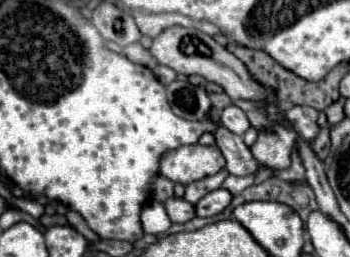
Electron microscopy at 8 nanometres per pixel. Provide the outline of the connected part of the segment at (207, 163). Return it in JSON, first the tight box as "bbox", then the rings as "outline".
{"bbox":[159,145,225,185],"outline":[[[183,145],[161,155],[159,173],[173,183],[189,185],[225,167],[225,157],[217,145]]]}

